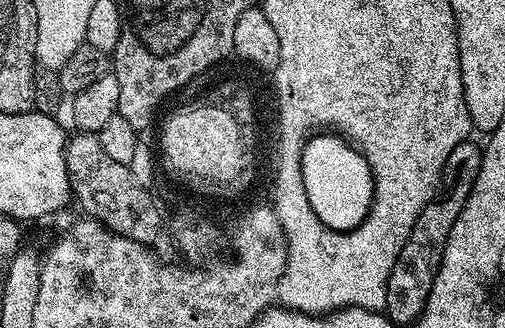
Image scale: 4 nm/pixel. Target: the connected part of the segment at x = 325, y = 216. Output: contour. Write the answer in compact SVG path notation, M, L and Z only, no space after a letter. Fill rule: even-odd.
M317 134L306 141L301 169L309 205L325 225L337 231L349 231L361 224L373 200L373 173L366 157L342 137Z

